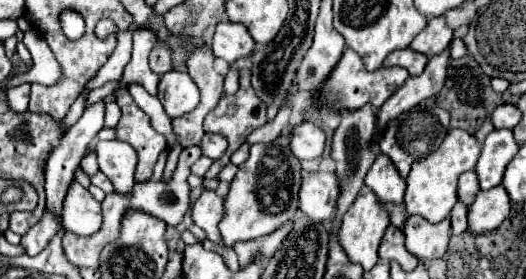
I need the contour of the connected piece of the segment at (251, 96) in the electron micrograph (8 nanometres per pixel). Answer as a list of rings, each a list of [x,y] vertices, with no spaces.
[[[239,70],[239,90],[233,96],[223,96],[219,100],[219,104],[207,114],[205,118],[205,132],[207,134],[221,134],[227,140],[227,150],[225,154],[215,160],[211,164],[211,168],[207,170],[205,178],[217,178],[217,174],[221,172],[221,168],[225,164],[229,164],[231,154],[245,142],[245,138],[259,126],[265,124],[265,112],[267,112],[267,104],[261,102],[261,98],[255,94],[255,90],[251,88],[251,70]]]

